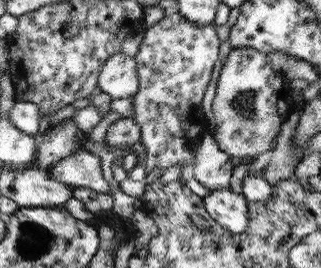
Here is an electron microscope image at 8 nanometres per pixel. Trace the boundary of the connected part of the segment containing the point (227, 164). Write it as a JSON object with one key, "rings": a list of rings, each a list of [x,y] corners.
{"rings":[[[204,133],[194,159],[193,174],[197,182],[213,191],[230,189],[235,166],[232,156],[219,146],[211,133]]]}

